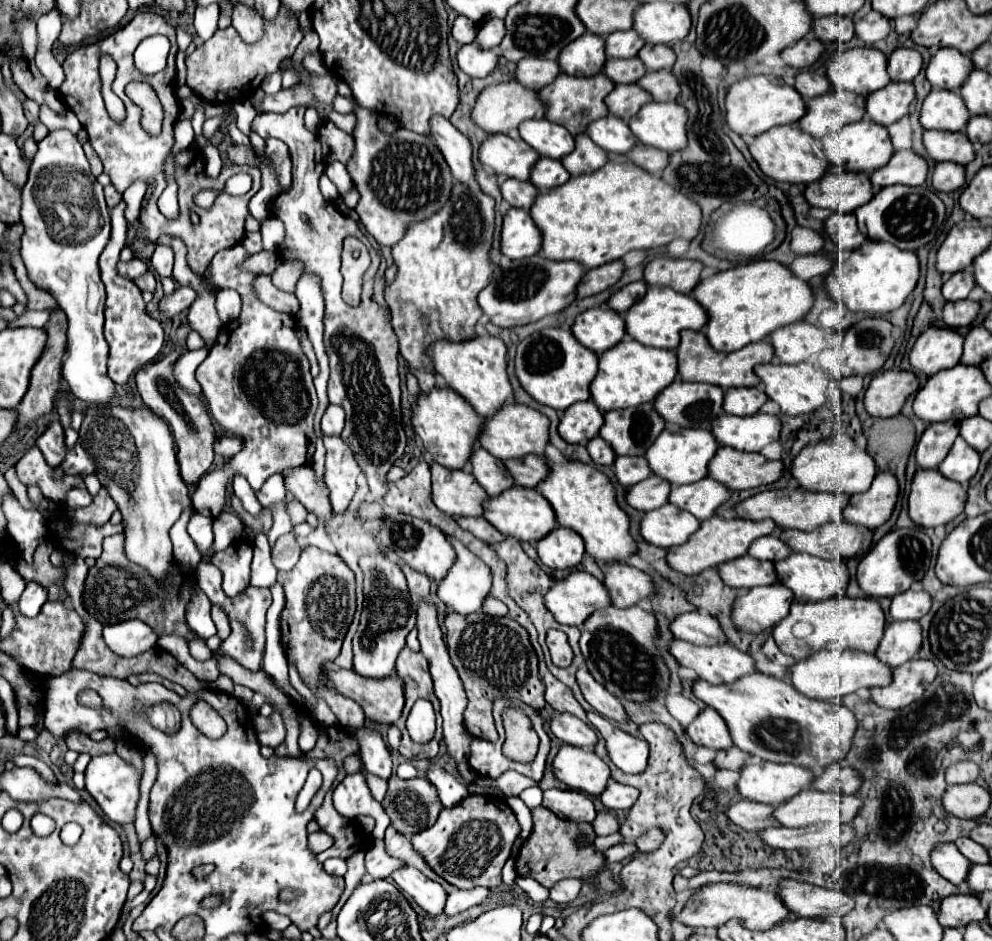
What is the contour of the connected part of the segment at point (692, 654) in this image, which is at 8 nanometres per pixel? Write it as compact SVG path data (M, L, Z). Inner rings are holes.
M674 638L668 652L684 666L692 668L700 678L712 684L734 682L736 678L756 672L754 660L730 644L698 646Z

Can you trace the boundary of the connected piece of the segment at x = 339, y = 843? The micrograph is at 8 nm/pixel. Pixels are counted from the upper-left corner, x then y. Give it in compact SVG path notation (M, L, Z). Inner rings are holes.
M322 804L316 810L316 822L320 824L320 828L324 832L328 832L334 838L334 846L326 851L316 854L316 859L323 863L328 858L341 857L348 859L354 852L362 850L366 846L366 838L360 830L360 826L356 824L356 820L346 820L342 818L332 804Z

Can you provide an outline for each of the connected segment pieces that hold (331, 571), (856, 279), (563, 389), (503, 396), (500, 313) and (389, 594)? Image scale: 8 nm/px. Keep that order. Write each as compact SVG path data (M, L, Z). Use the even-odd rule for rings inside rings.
M308 546L302 550L298 564L290 572L278 572L278 582L284 586L286 606L282 610L280 626L282 626L282 644L288 654L296 662L296 668L302 680L322 696L332 712L336 714L338 722L348 728L362 728L364 726L364 712L362 708L340 694L334 694L320 686L318 676L322 672L308 672L308 668L318 668L326 662L332 662L342 646L342 640L352 624L356 612L356 578L354 572L346 566L346 562L330 552L324 552L316 546Z
M866 240L860 248L840 260L826 276L826 290L832 300L842 302L852 312L866 312L870 316L882 316L904 304L908 294L918 282L918 258L914 252L894 248L894 244Z
M544 328L518 344L516 376L522 388L540 404L566 410L574 402L590 398L590 382L598 372L598 356L584 348L570 330Z
M474 336L464 342L450 342L442 338L426 348L426 356L432 360L434 372L440 374L446 384L458 392L482 418L494 414L498 406L512 396L512 386L506 372L506 346L496 336Z
M542 254L514 260L508 268L496 268L488 286L480 292L478 304L488 320L502 328L516 328L536 322L548 314L564 310L576 298L576 284L584 274L584 266L572 260L554 262Z
M384 554L364 556L360 560L364 572L364 612L354 636L354 672L366 678L388 678L394 674L398 652L406 644L408 632L416 626L416 608L406 588L406 578L396 562Z

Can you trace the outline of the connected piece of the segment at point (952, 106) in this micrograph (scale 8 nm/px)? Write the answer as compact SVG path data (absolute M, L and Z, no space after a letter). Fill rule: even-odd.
M930 90L930 94L924 98L922 112L920 112L920 124L930 130L964 130L970 114L966 112L966 106L962 104L962 96L958 92L950 90Z

